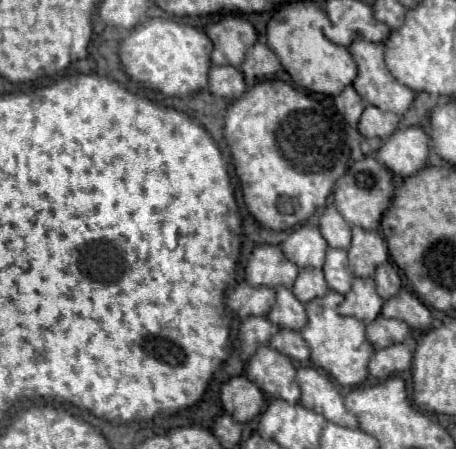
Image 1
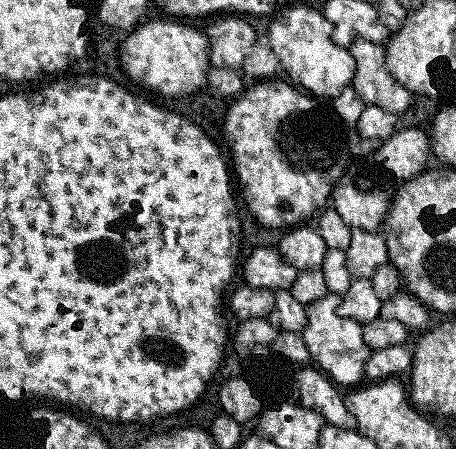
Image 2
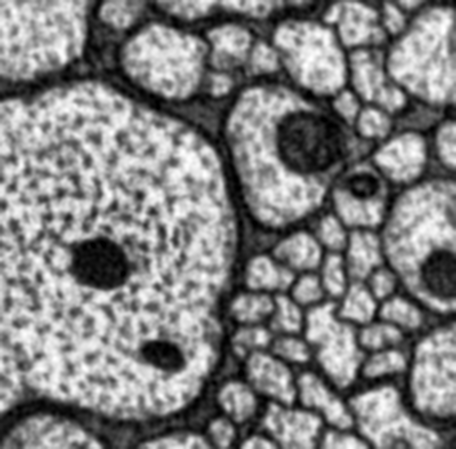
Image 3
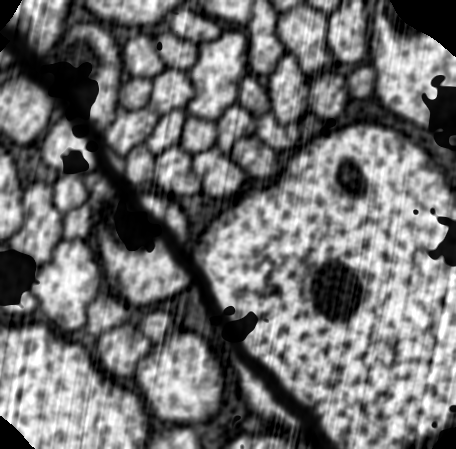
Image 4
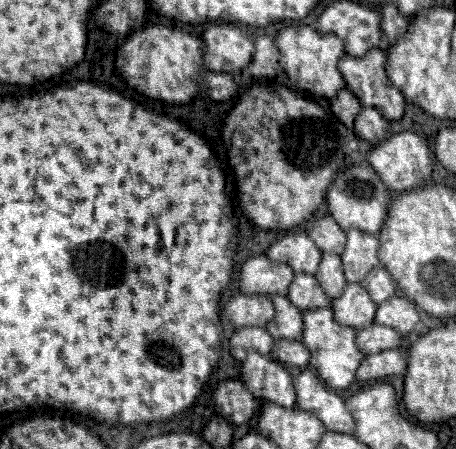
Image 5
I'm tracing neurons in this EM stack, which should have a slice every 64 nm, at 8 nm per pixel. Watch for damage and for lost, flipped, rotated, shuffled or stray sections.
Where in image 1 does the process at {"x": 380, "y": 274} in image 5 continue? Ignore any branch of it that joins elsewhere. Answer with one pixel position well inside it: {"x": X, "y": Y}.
{"x": 388, "y": 283}

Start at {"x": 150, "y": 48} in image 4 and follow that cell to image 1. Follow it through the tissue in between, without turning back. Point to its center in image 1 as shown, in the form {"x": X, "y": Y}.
{"x": 405, "y": 306}

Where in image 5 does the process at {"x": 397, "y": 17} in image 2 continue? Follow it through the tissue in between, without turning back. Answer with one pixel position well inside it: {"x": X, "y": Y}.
{"x": 394, "y": 27}

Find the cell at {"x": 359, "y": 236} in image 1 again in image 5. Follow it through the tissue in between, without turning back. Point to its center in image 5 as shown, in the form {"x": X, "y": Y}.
{"x": 361, "y": 256}

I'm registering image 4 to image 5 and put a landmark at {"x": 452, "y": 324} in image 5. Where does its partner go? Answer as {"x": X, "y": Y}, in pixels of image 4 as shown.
{"x": 106, "y": 17}

